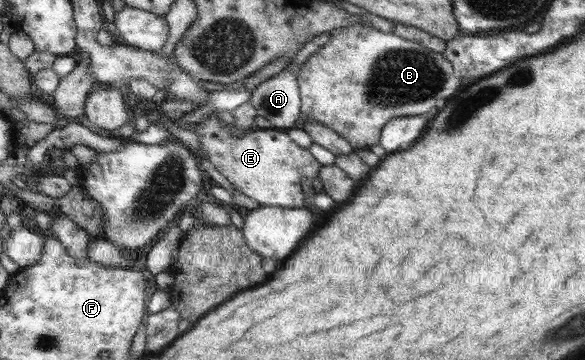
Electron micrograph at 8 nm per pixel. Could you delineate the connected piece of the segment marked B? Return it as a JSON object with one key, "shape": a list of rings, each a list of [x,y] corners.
{"shape":[[[352,24],[331,33],[330,40],[314,55],[308,56],[297,75],[301,95],[300,124],[306,118],[320,122],[342,135],[359,152],[379,144],[384,125],[392,119],[435,113],[436,102],[450,98],[462,86],[462,80],[443,54],[433,52],[420,42],[364,24]]]}

